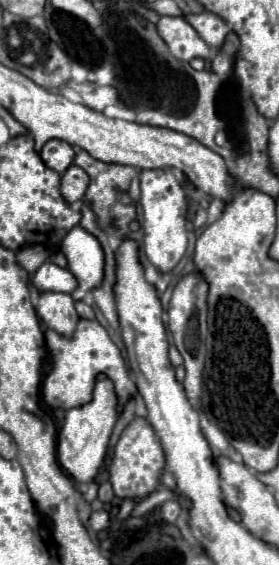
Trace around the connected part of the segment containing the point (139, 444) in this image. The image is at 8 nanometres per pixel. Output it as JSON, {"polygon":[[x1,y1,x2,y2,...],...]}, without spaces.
{"polygon":[[142,418,132,420,132,424,128,424,126,430,122,432,122,436,120,436,120,440,116,444,116,454,114,454,112,464,108,468,110,482,112,482,112,488,114,488,116,496,120,496,120,498,132,496,132,498,138,498,138,500,146,498,148,494,152,494,156,490,162,468,164,468,164,452,158,444,156,432]]}

